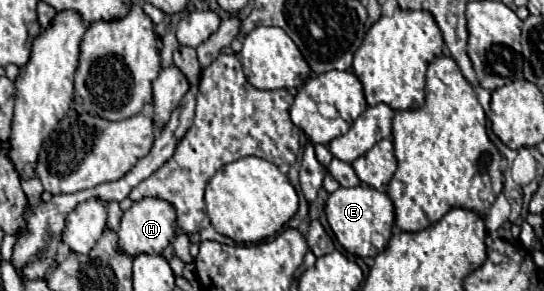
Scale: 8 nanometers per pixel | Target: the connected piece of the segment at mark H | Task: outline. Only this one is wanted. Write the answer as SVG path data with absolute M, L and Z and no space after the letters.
M140 199L128 211L124 211L124 217L118 227L118 251L130 257L142 253L160 255L174 237L174 223L174 207L170 207L170 203L160 199Z

